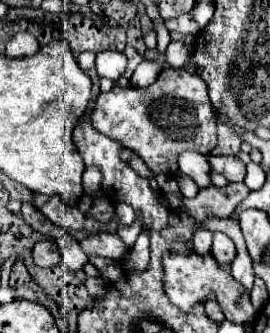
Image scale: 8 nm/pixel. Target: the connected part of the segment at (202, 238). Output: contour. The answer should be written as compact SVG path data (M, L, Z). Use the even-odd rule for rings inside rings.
M196 228L194 236L192 236L192 244L194 244L194 252L204 256L210 252L210 244L212 244L212 232L204 230L204 228Z

